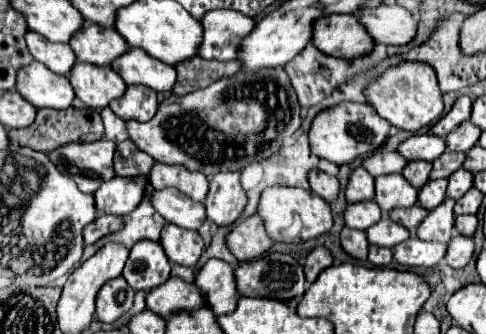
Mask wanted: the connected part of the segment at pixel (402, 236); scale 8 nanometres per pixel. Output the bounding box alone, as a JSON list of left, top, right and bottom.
[366,220,410,248]

